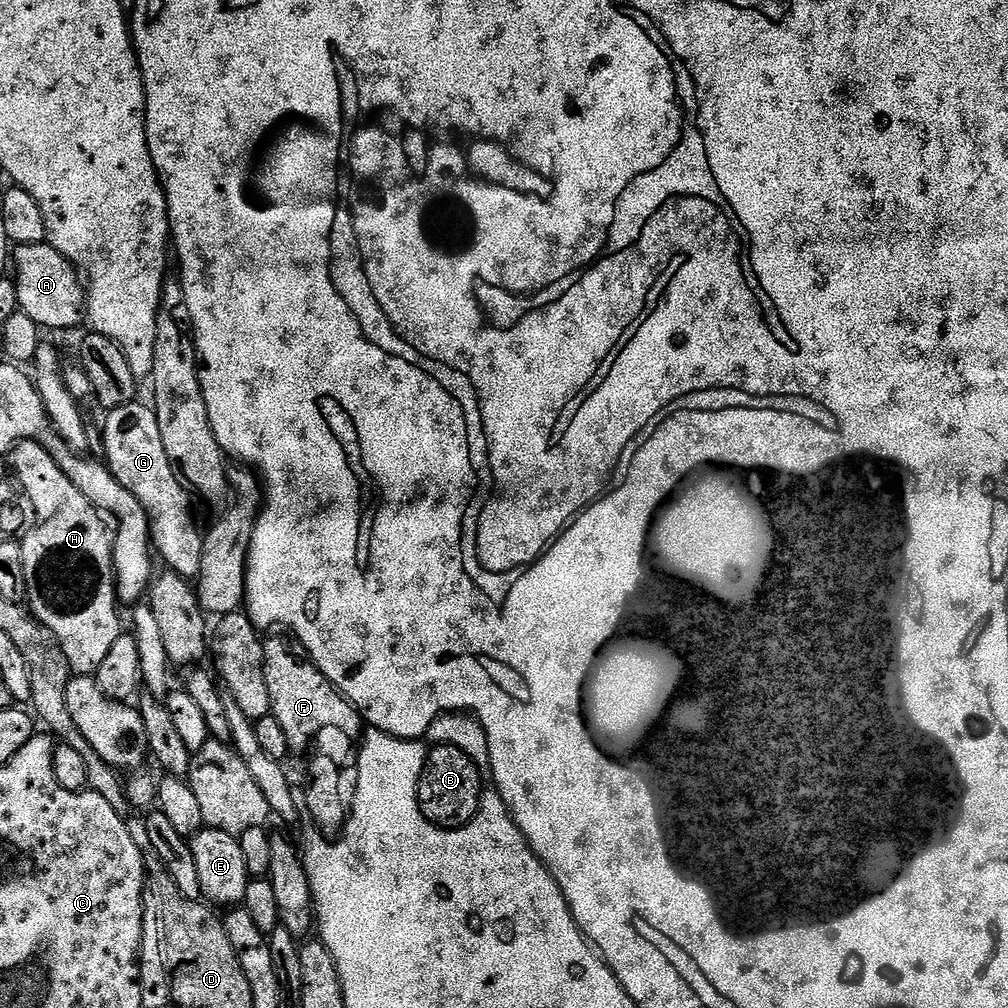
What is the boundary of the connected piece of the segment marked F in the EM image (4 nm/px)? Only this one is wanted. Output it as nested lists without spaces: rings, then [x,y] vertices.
[[[280,634],[284,636],[267,637],[264,640],[264,669],[266,670],[266,687],[270,690],[270,698],[272,699],[272,715],[278,718],[278,723],[282,726],[282,730],[286,733],[289,753],[304,752],[319,737],[322,730],[331,727],[334,730],[342,730],[345,737],[359,737],[362,732],[362,717],[354,707],[354,705],[345,698],[326,678],[326,674],[322,674],[322,670],[318,670],[316,663],[308,657],[308,652],[300,644],[299,640],[288,634]]]

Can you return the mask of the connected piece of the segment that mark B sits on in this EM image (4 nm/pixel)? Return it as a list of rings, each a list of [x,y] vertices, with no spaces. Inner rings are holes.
[[[437,744],[429,751],[422,770],[418,786],[420,809],[437,828],[464,828],[478,814],[480,797],[486,791],[484,784],[486,780],[480,775],[478,766],[462,750],[457,746]]]

